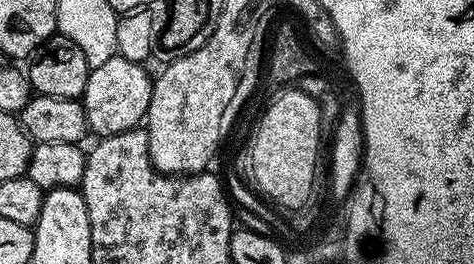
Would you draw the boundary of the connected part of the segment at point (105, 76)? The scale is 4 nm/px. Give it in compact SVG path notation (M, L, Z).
M120 56L107 60L107 64L99 64L90 69L87 88L83 95L83 105L89 129L94 135L97 133L96 137L98 139L110 138L116 134L134 130L146 121L151 96L153 95L154 79L151 74L149 78L149 74L145 69L146 67L142 63L132 62Z

